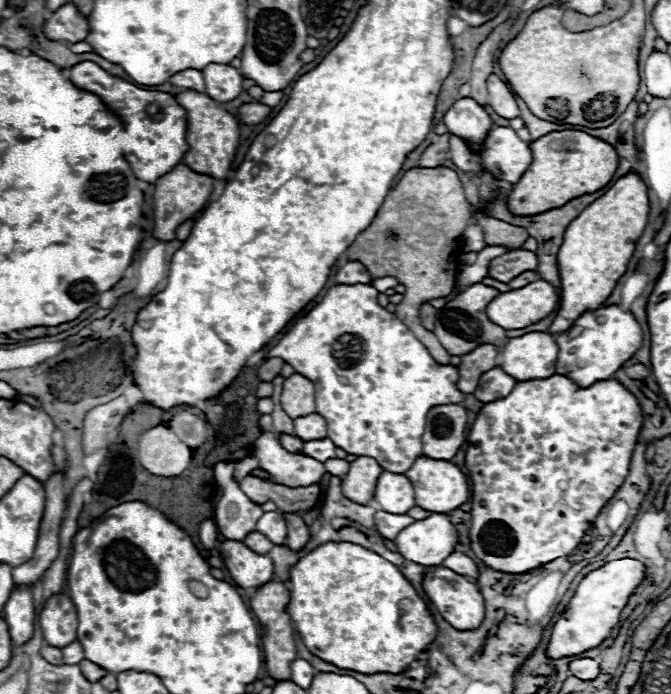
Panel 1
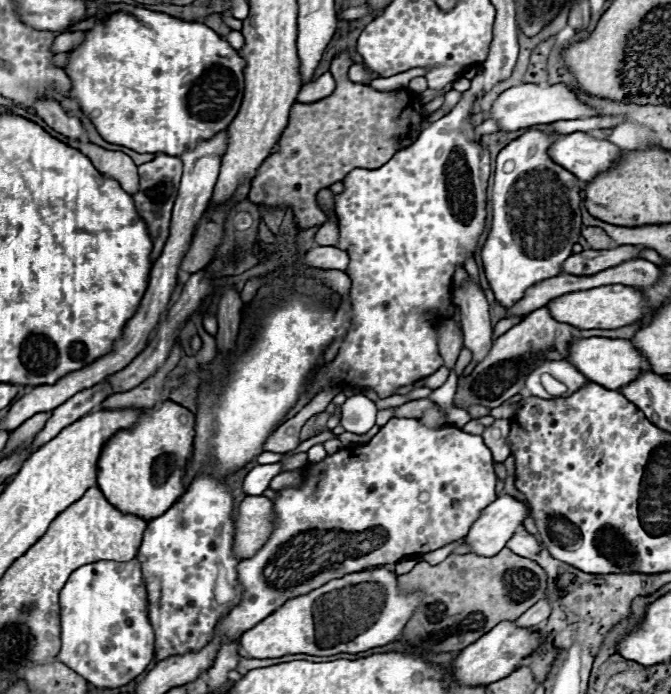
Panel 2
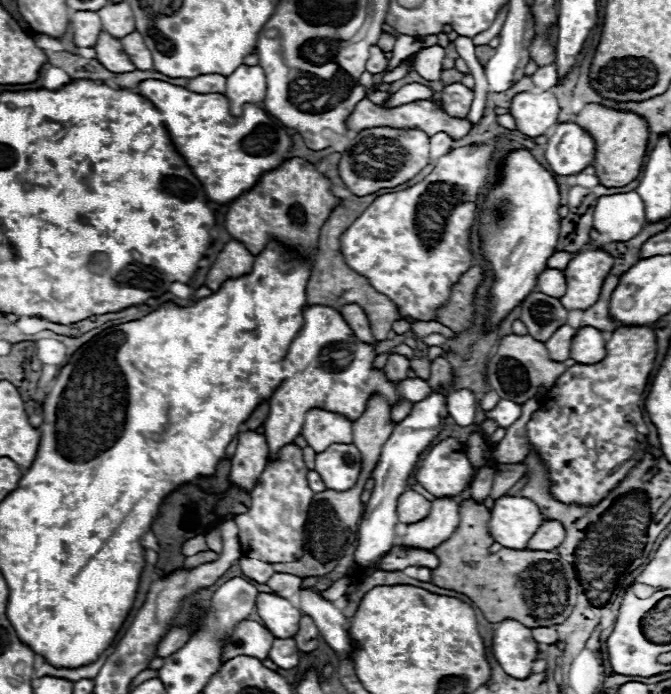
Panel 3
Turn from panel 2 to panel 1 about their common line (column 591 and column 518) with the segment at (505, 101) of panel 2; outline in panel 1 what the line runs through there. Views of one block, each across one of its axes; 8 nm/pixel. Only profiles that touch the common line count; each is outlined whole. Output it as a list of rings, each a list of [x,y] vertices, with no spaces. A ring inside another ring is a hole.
[[[496,74],[488,76],[488,104],[502,118],[512,120],[512,118],[518,118],[520,116],[520,108],[518,108],[516,100],[514,100],[512,90]]]

